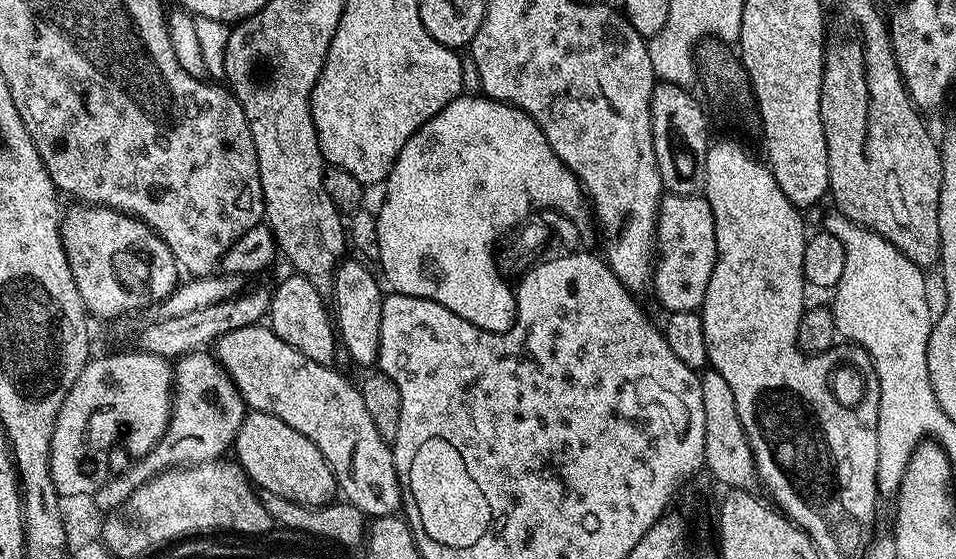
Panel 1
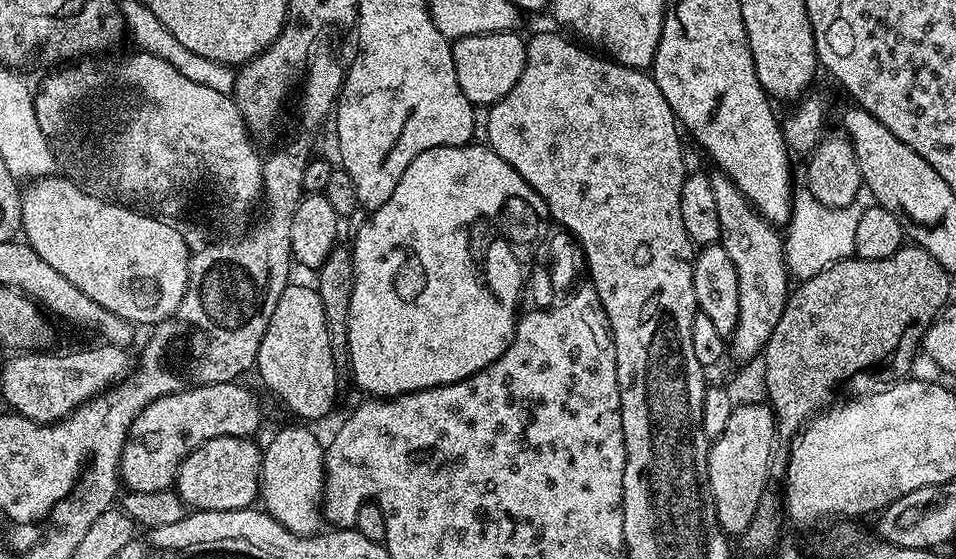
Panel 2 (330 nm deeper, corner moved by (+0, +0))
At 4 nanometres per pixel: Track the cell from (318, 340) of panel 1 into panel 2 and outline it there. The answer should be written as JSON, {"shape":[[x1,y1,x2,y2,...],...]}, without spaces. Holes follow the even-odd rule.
{"shape":[[289,283,282,294,274,302,274,314,270,314,270,326,266,326,266,334,262,338,262,346,258,346,258,354,254,365,260,371,260,380,293,412,301,416,301,421,320,420,332,408,336,400,336,375,338,369,330,354,330,338,326,330,326,313,322,310,322,298,315,287,304,284]]}

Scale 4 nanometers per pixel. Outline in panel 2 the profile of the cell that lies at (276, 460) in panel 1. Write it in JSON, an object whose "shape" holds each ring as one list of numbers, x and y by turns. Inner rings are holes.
{"shape":[[242,436,215,437,195,449,180,466,174,490,189,509,238,510,253,507,260,495,262,448,256,440]]}

